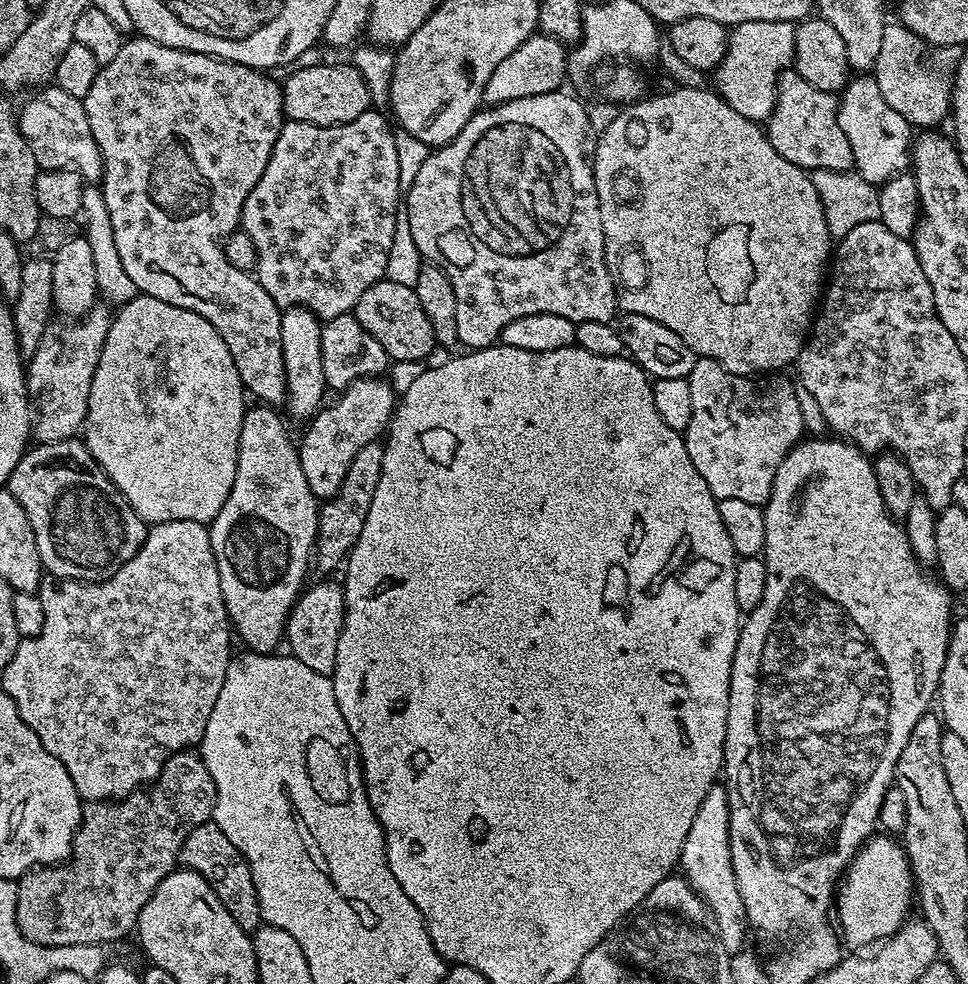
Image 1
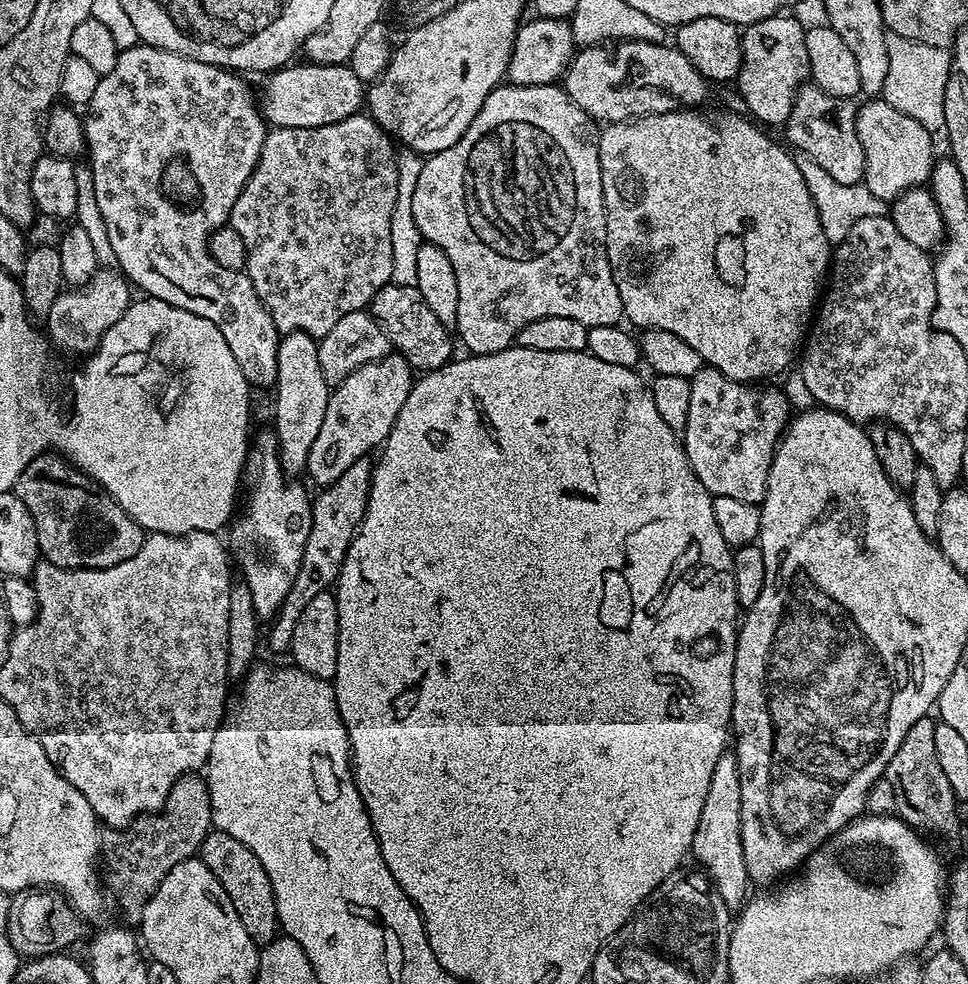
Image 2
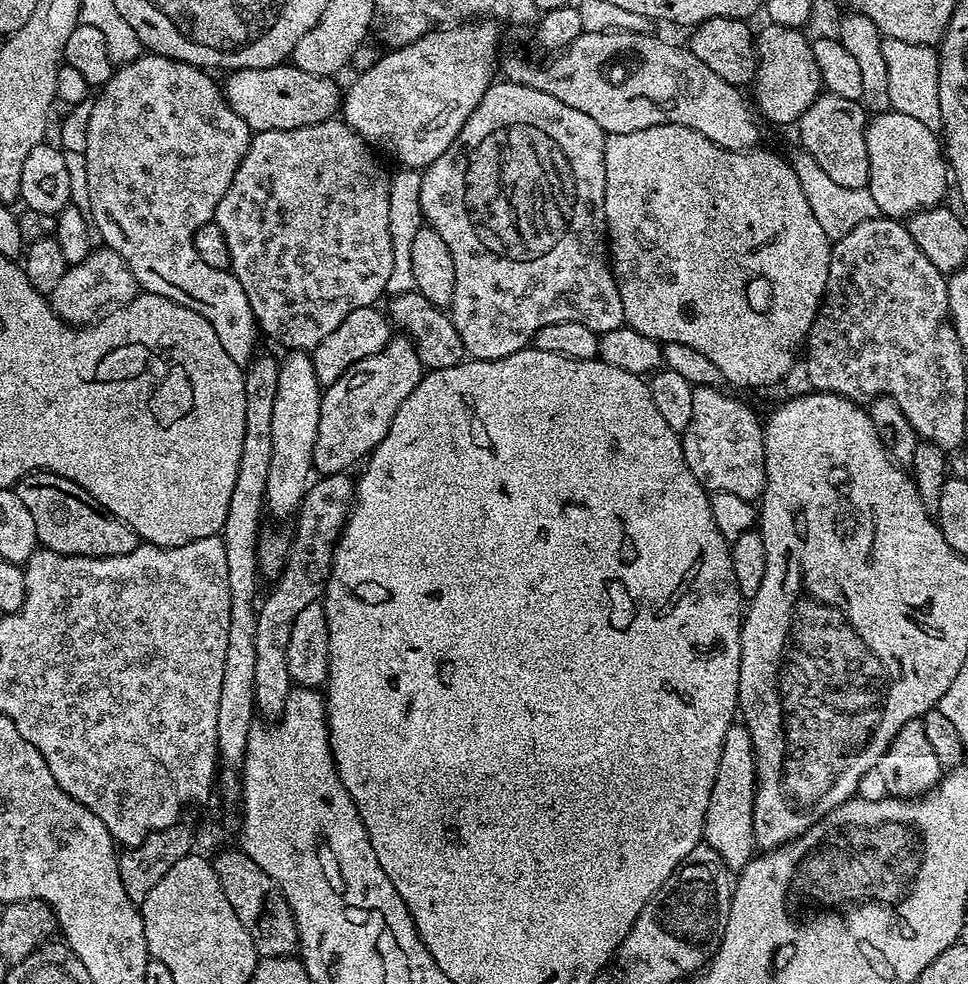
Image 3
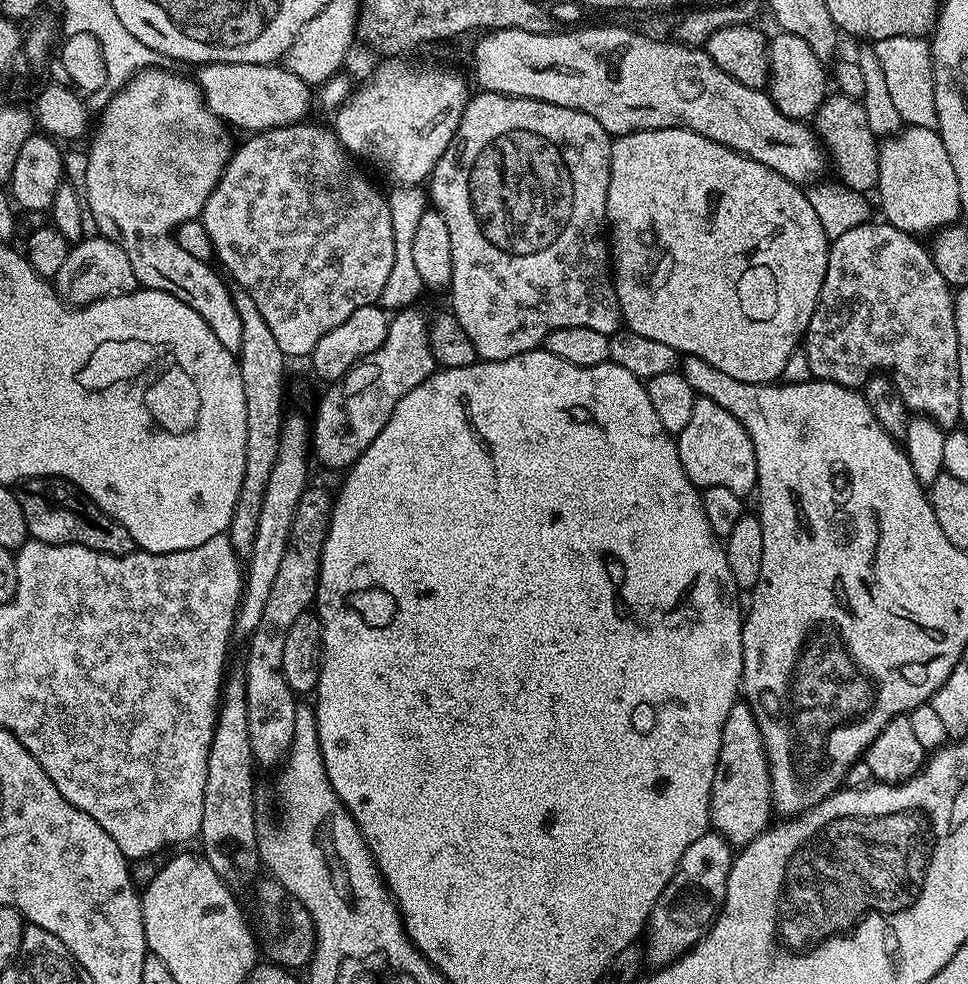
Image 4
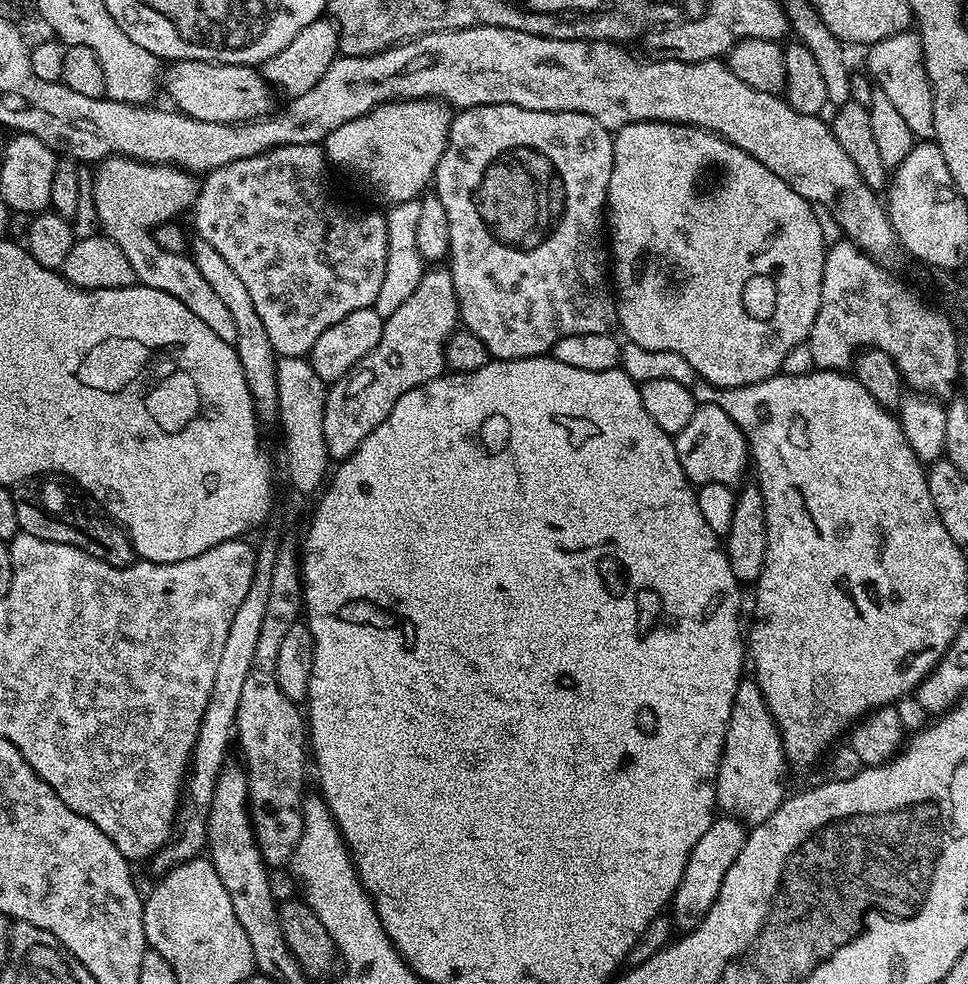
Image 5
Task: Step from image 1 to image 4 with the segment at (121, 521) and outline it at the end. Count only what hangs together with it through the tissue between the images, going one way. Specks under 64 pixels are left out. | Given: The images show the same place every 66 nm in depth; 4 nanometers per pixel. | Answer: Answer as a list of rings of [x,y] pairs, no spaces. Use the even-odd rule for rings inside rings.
[[[34,476],[20,481],[14,491],[22,506],[22,514],[26,514],[31,539],[41,540],[43,544],[77,544],[109,556],[125,556],[133,551],[134,545],[127,530],[67,480],[55,476]]]

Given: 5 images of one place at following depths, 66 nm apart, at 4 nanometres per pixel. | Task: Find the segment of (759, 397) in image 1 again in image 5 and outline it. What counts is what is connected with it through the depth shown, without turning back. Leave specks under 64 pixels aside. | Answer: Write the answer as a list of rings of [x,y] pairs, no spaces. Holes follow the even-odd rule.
[[[701,404],[694,410],[694,418],[690,418],[686,430],[675,433],[678,462],[682,462],[682,470],[693,485],[699,486],[710,482],[739,485],[744,476],[744,467],[749,467],[750,453],[748,442],[742,430],[716,404]]]

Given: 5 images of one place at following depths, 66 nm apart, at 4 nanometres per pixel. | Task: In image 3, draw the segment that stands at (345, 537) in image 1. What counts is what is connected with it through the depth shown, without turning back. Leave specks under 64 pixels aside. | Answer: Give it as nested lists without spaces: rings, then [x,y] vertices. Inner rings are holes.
[[[340,472],[336,476],[320,476],[316,481],[309,483],[298,511],[295,513],[296,537],[291,537],[288,546],[288,559],[284,561],[284,569],[275,577],[272,593],[263,597],[259,605],[256,621],[258,634],[254,634],[255,665],[254,665],[254,698],[256,707],[261,713],[279,713],[283,709],[286,698],[293,688],[292,679],[286,666],[286,650],[290,650],[290,630],[294,626],[294,618],[305,606],[317,603],[324,595],[324,587],[328,585],[328,575],[334,562],[336,543],[344,532],[344,527],[352,514],[352,505],[356,502],[356,480],[348,472]]]

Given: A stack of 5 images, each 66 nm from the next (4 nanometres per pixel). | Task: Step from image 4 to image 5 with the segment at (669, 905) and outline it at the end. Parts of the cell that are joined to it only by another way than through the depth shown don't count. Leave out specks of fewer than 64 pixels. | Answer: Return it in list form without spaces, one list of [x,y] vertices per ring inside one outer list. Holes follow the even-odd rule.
[[[723,814],[717,815],[713,819],[710,830],[706,830],[706,834],[698,838],[698,846],[694,846],[686,862],[682,882],[678,882],[678,890],[670,901],[670,915],[677,929],[691,930],[704,921],[710,906],[714,906],[718,898],[718,890],[722,890],[722,878],[726,878],[726,870],[730,870],[734,858],[742,854],[745,839],[745,825],[735,820],[733,816]]]

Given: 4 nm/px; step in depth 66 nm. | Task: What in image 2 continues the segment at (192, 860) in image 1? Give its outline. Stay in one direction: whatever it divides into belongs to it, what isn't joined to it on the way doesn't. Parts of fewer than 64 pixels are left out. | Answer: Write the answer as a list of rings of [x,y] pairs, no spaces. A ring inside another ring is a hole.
[[[209,831],[207,838],[200,845],[198,858],[222,882],[226,890],[226,898],[234,906],[236,917],[242,922],[246,934],[250,934],[253,945],[263,946],[276,939],[278,925],[276,923],[276,907],[270,880],[266,878],[266,870],[262,870],[262,862],[254,858],[254,854],[238,838],[230,838],[230,834]]]

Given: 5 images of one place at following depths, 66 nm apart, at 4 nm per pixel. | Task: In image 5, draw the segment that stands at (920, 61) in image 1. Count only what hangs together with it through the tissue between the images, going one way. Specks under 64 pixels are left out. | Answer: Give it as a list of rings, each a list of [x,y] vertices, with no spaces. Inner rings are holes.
[[[916,30],[899,32],[890,38],[882,38],[877,44],[871,45],[868,52],[867,75],[873,85],[890,98],[890,102],[898,110],[899,116],[910,126],[913,137],[928,142],[934,137],[934,98],[932,83],[926,74],[924,51],[920,41],[920,33]]]

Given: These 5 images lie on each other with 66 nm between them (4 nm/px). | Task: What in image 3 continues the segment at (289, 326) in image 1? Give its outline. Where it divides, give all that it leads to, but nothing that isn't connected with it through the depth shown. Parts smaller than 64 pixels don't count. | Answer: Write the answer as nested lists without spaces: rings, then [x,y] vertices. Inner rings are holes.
[[[292,350],[288,357],[280,360],[278,370],[278,395],[274,398],[273,441],[274,454],[270,458],[270,470],[266,473],[266,494],[264,502],[269,513],[276,516],[291,517],[299,509],[304,493],[310,483],[314,469],[314,442],[318,442],[318,418],[320,417],[320,397],[322,386],[318,382],[318,374],[314,374],[314,362],[311,355],[304,350]]]

